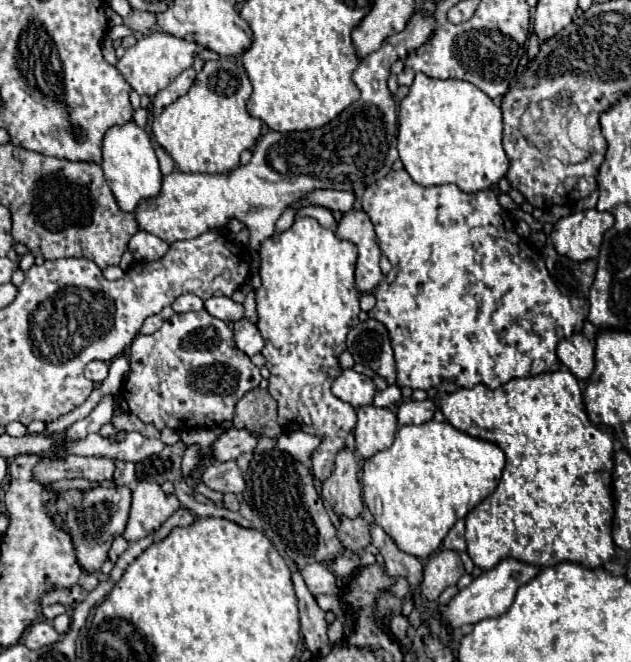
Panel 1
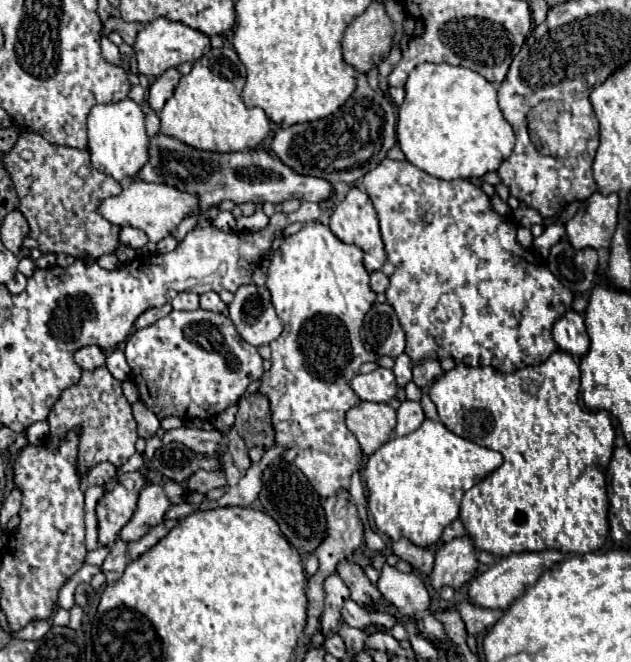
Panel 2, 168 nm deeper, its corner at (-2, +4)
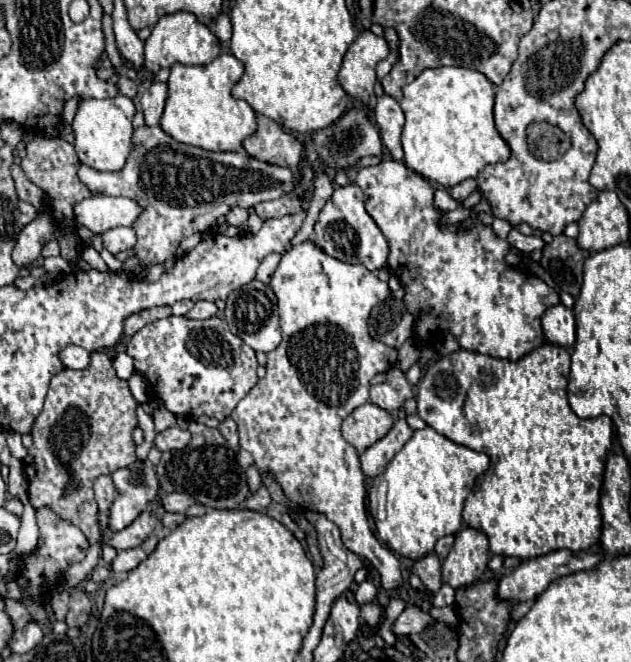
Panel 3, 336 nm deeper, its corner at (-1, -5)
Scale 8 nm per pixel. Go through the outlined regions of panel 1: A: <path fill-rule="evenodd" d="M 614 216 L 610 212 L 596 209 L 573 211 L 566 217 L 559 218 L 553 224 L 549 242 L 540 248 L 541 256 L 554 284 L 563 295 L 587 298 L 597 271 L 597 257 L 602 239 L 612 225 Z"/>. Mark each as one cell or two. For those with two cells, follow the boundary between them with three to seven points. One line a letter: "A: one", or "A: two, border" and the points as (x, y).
A: two, border (549, 241), (559, 253), (575, 261), (596, 259)

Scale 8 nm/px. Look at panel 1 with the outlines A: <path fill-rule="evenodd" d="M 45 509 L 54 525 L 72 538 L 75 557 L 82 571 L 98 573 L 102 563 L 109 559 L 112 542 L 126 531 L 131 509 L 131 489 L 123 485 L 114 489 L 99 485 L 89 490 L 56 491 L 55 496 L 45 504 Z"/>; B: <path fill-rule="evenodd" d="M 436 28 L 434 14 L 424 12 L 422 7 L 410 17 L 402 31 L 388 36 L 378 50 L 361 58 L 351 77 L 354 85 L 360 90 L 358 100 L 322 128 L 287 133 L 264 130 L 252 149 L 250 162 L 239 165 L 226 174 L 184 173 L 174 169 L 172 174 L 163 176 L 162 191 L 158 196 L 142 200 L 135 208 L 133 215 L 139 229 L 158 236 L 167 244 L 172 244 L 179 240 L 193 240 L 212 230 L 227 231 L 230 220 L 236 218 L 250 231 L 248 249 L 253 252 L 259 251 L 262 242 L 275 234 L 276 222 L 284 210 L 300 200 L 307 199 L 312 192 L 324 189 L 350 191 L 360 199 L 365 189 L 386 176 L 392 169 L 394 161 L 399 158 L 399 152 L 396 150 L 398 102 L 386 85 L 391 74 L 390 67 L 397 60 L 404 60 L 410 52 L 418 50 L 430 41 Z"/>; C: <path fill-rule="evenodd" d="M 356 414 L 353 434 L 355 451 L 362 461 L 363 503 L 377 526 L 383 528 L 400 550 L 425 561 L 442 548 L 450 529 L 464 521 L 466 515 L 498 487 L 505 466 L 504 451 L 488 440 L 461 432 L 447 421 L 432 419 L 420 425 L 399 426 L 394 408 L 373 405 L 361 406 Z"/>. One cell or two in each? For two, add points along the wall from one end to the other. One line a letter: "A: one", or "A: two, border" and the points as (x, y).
A: one
B: one
C: two, border (399, 426), (393, 441), (387, 448), (377, 451), (362, 461)

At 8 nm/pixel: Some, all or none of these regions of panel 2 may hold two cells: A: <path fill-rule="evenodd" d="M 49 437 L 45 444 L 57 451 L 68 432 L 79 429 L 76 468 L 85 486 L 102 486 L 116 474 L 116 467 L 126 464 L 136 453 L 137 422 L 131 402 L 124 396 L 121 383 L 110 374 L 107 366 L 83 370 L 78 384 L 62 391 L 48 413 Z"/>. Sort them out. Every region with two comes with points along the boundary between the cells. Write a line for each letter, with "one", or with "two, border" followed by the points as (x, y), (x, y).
A: two, border (115, 467), (109, 461), (100, 461), (87, 472), (84, 480)

